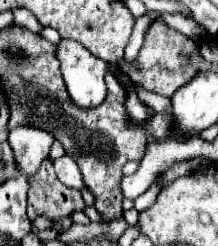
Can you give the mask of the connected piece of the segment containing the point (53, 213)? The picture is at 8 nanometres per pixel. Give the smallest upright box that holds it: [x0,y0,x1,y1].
[27,159,84,222]

